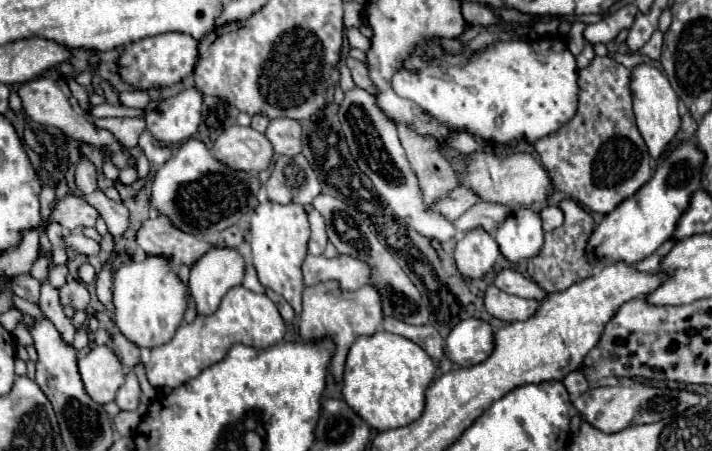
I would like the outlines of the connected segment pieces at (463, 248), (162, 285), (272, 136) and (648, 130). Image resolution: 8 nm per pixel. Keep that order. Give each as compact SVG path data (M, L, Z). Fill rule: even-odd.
M472 229L466 233L454 251L456 267L468 279L482 279L490 273L498 255L500 251L496 241L484 229Z
M146 255L142 261L130 259L114 273L114 323L138 347L152 349L164 345L174 337L184 319L188 295L188 285L178 277L168 257Z
M278 117L272 119L266 137L274 147L276 155L296 155L302 151L300 145L300 123L288 117Z
M640 63L630 73L630 91L632 91L632 103L634 103L634 115L640 135L644 137L650 155L658 159L666 145L672 141L672 137L680 129L680 115L678 115L678 95L674 93L668 77L654 65Z

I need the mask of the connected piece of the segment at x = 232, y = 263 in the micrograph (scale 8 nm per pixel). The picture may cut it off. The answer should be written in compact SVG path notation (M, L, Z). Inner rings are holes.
M210 249L190 271L190 291L198 315L218 309L226 291L244 279L244 259L236 249Z

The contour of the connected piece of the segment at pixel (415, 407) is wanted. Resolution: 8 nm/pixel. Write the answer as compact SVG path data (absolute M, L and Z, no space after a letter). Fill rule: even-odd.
M378 331L372 337L360 337L360 341L352 345L344 369L342 395L368 427L388 431L410 425L422 415L424 393L432 383L434 373L434 361L420 345L400 335Z

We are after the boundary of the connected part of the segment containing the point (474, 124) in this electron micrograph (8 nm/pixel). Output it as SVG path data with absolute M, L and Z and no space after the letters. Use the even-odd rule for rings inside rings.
M540 39L540 41L498 41L496 45L492 45L492 47L484 49L484 51L480 51L480 53L476 53L464 67L454 67L454 71L432 67L430 71L410 73L406 69L400 69L396 73L396 77L392 77L392 87L396 89L396 93L400 97L418 103L424 111L428 111L432 117L444 121L448 127L454 127L458 131L468 131L470 135L480 135L480 137L484 137L490 143L506 143L508 145L508 143L518 141L518 139L524 139L528 143L534 143L536 139L546 137L548 133L556 133L556 129L560 129L560 125L564 125L564 121L568 121L568 117L572 117L572 113L576 113L576 73L578 73L576 59L570 53L570 49L568 49L566 43L562 45L562 43L550 41L550 39Z

